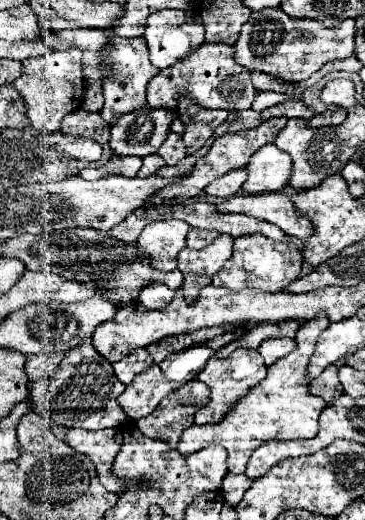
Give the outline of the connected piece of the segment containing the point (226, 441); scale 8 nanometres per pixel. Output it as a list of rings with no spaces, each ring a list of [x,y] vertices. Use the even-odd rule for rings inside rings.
[[[325,313],[313,317],[311,321],[303,321],[301,331],[297,331],[297,347],[287,357],[281,357],[277,363],[273,363],[267,369],[267,377],[253,387],[225,417],[221,423],[215,425],[191,425],[181,433],[179,439],[179,453],[191,455],[203,447],[209,447],[213,443],[223,445],[229,453],[229,471],[231,473],[243,473],[247,467],[247,461],[251,453],[261,447],[267,441],[289,441],[289,439],[313,439],[319,431],[317,419],[321,411],[325,409],[325,401],[321,397],[309,395],[305,373],[309,357],[315,349],[317,337],[321,331],[325,331],[331,325],[329,317]]]

